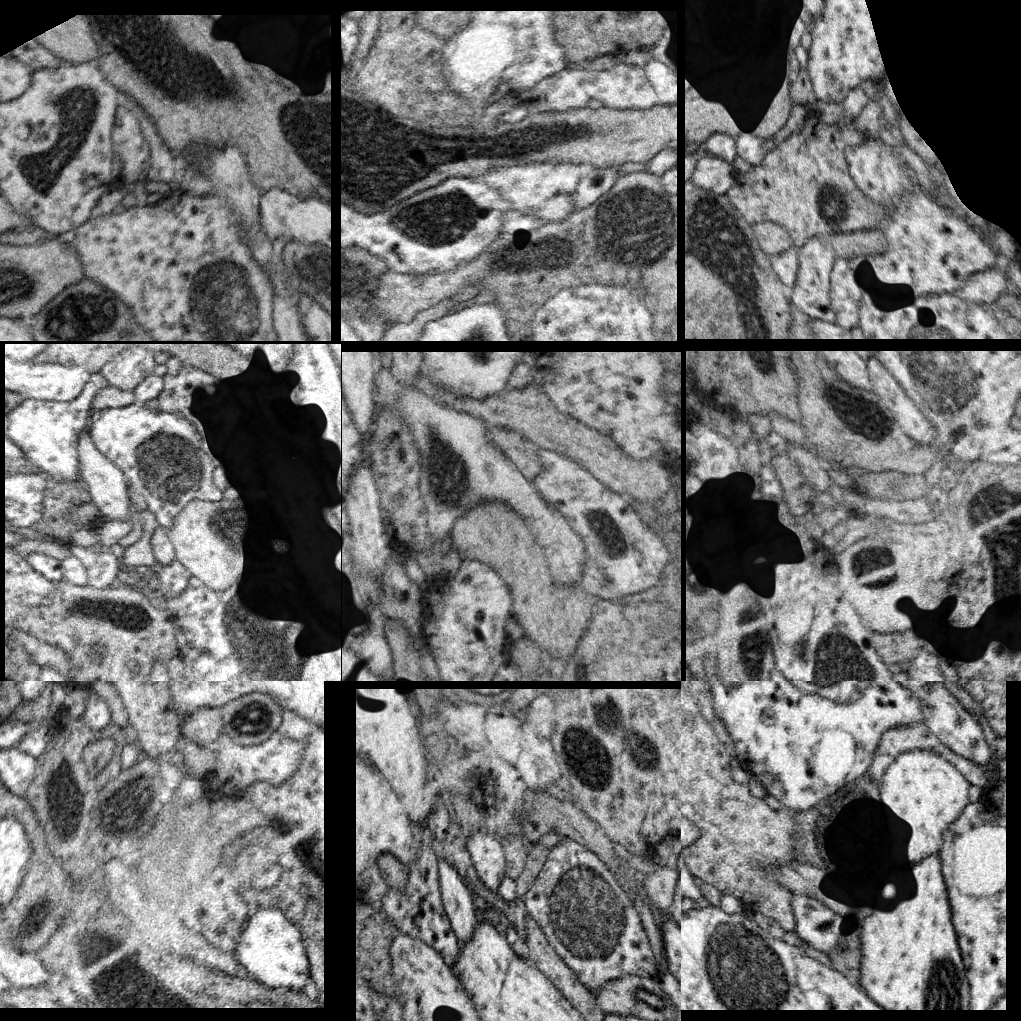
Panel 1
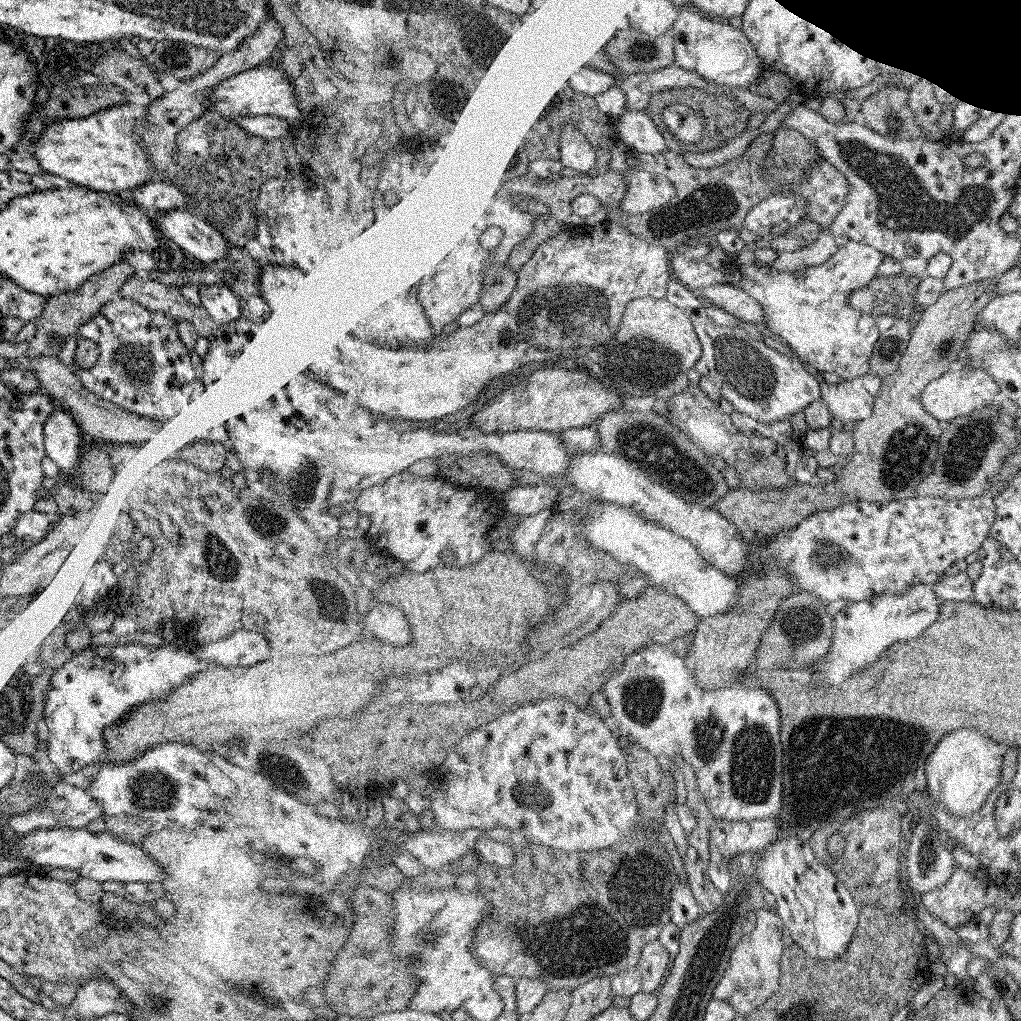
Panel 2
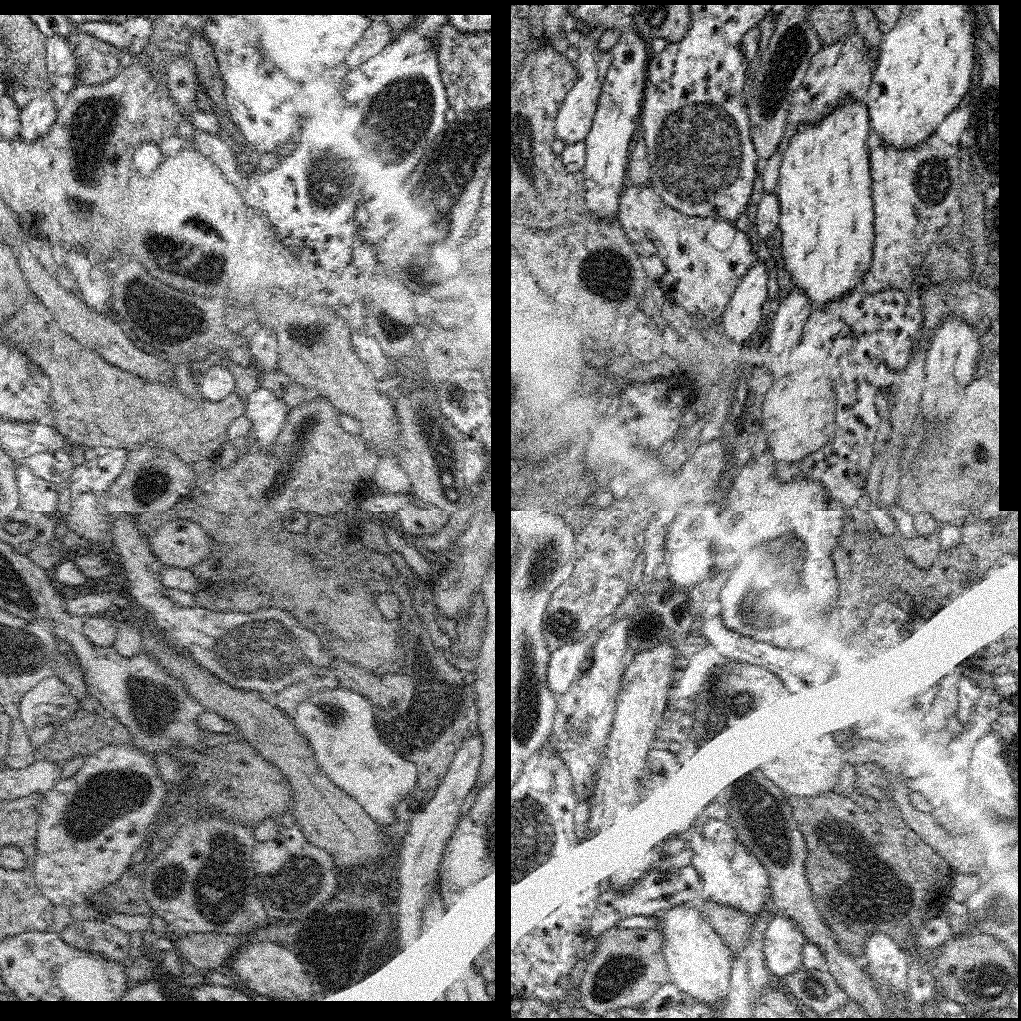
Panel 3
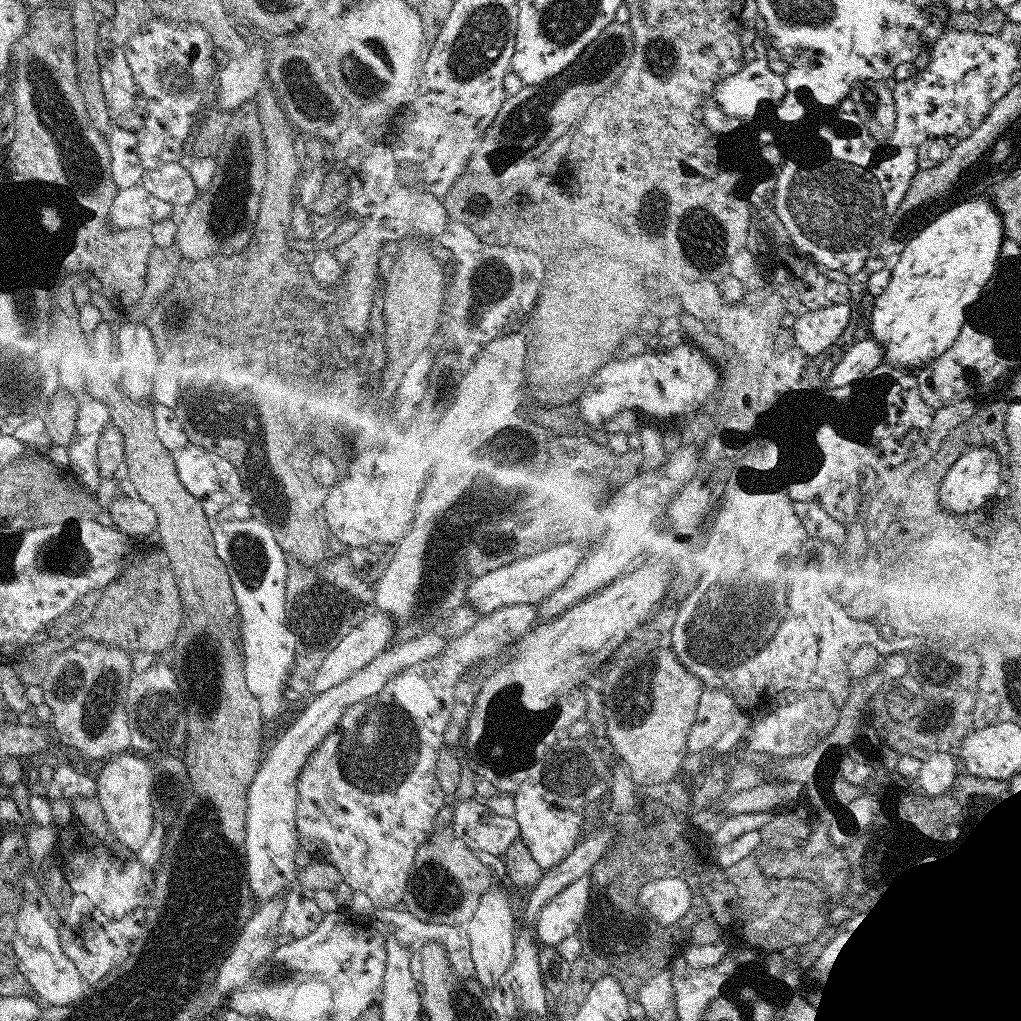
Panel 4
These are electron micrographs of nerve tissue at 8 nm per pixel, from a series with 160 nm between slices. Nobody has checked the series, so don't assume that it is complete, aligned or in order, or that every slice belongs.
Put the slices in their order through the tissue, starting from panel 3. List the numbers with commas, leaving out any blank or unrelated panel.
3, 4, 1, 2

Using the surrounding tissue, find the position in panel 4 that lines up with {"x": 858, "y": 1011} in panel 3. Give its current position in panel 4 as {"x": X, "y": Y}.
{"x": 577, "y": 1014}

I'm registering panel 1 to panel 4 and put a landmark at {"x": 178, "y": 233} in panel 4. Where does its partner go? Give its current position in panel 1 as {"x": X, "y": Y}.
{"x": 790, "y": 281}

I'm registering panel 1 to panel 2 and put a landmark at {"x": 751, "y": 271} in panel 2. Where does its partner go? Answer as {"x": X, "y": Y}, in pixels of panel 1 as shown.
{"x": 91, "y": 533}

